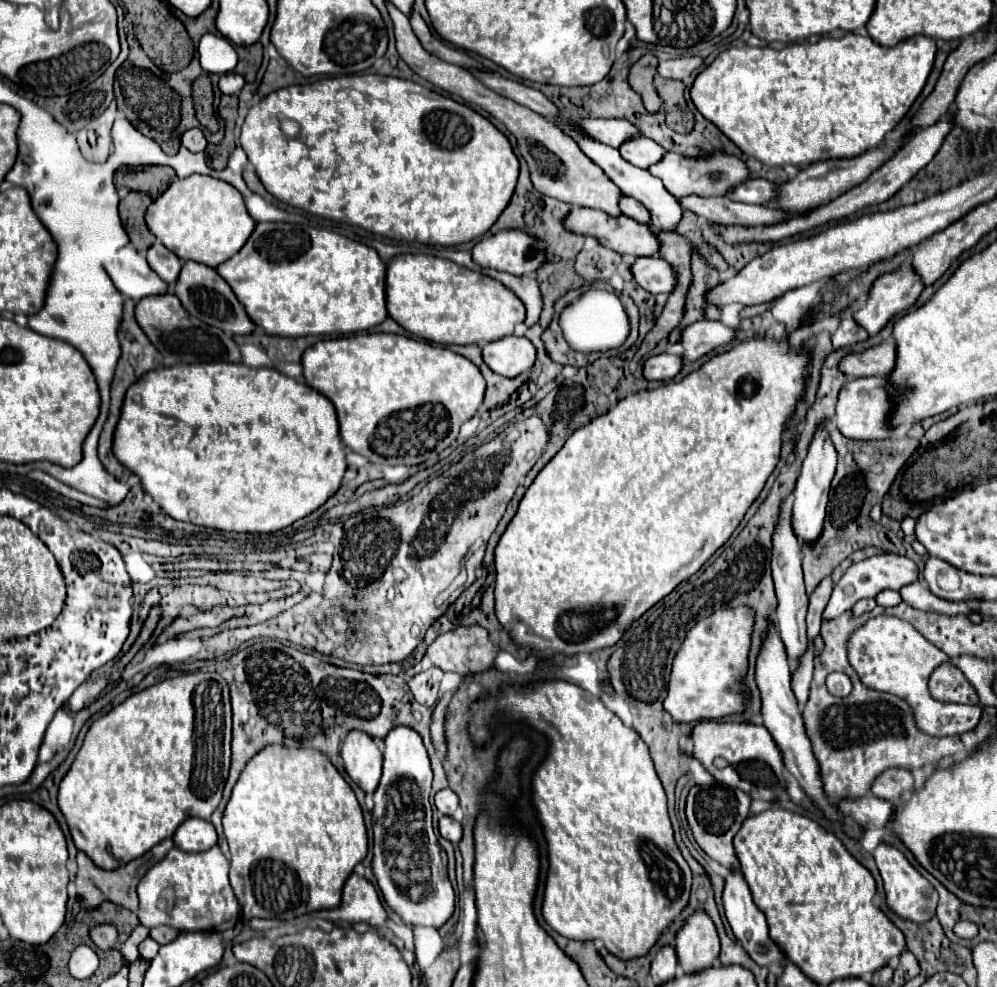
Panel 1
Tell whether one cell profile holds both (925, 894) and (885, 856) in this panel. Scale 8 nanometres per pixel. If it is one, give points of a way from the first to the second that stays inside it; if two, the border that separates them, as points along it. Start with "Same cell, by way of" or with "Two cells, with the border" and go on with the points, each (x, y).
Same cell, by way of (925, 893), (899, 859)

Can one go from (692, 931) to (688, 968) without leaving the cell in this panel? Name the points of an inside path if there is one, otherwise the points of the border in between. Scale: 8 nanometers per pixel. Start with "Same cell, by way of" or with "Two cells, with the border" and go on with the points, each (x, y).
Same cell, by way of (690, 950)

